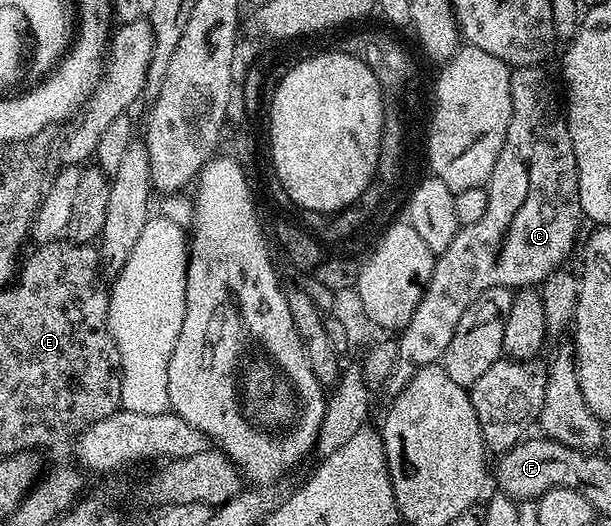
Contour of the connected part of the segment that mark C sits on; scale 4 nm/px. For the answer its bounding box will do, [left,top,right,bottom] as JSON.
[387,65,581,395]

